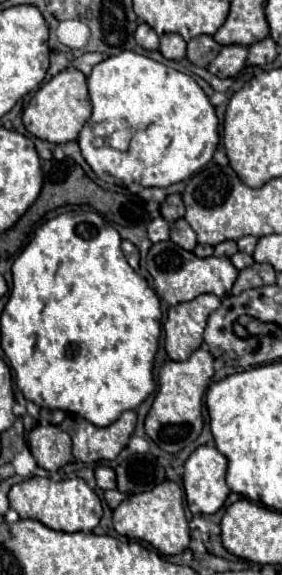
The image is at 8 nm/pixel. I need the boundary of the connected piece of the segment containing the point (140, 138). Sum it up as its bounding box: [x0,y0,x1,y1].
[78,51,218,187]

